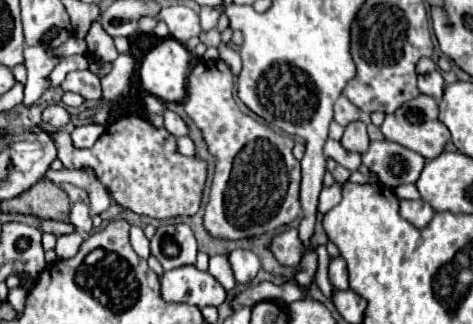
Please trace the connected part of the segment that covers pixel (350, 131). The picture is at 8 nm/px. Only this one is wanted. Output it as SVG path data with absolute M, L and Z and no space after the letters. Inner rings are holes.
M353 121L345 127L345 133L341 137L341 145L347 151L357 151L357 153L365 153L365 149L369 147L369 137L367 137L367 127L363 121Z

